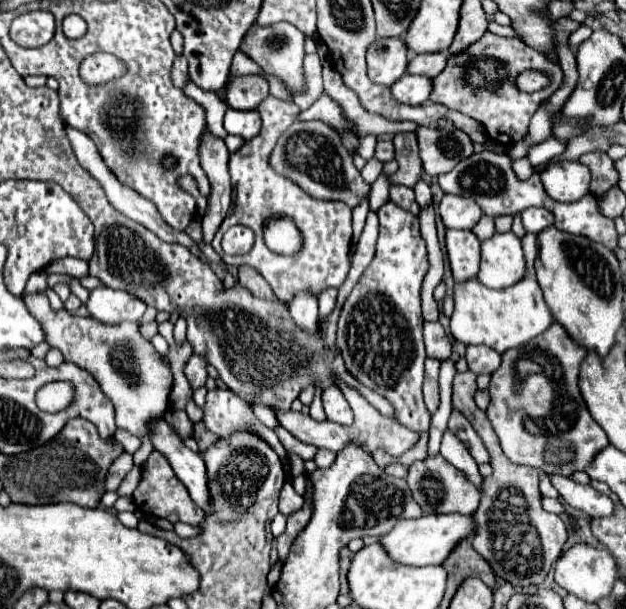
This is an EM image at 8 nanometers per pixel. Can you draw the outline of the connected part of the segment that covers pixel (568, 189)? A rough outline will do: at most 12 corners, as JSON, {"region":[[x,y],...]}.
{"region":[[578,161],[550,163],[540,173],[546,193],[578,201],[590,171]]}

